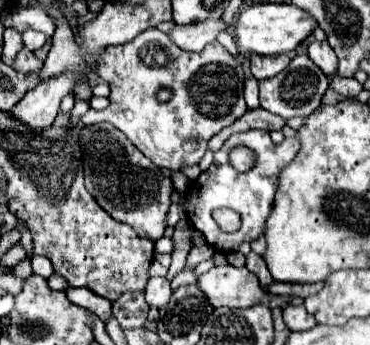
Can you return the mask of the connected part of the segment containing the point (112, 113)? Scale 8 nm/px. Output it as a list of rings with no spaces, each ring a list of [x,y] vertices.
[[[147,29],[139,33],[133,41],[119,47],[109,47],[107,51],[103,51],[97,59],[97,73],[111,87],[111,95],[109,95],[111,103],[103,111],[87,111],[79,121],[83,125],[95,125],[103,121],[113,123],[157,167],[161,169],[165,167],[173,171],[173,185],[181,193],[187,189],[189,179],[183,173],[179,173],[179,169],[183,165],[197,165],[205,155],[207,141],[213,135],[217,135],[221,129],[233,125],[247,111],[247,105],[243,99],[245,69],[219,43],[209,43],[203,51],[189,53],[175,47],[175,43],[171,43],[171,39],[167,39],[165,33],[157,29]]]

